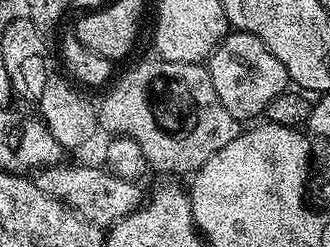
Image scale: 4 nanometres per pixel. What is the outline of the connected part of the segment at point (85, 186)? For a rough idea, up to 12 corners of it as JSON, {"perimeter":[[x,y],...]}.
{"perimeter":[[84,164],[39,169],[38,190],[111,229],[141,203],[137,181]]}

